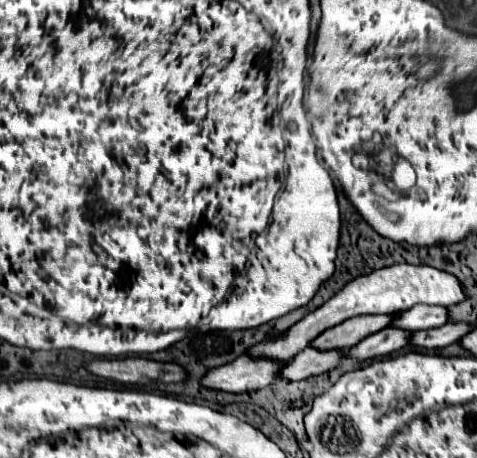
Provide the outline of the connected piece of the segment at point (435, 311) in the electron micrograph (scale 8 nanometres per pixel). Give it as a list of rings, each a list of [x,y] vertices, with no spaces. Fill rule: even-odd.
[[[412,306],[412,310],[404,310],[394,314],[392,328],[414,332],[414,330],[428,330],[436,326],[444,326],[448,322],[448,310],[442,306]]]

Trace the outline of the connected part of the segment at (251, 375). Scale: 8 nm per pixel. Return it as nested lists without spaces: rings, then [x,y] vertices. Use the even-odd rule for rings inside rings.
[[[244,354],[238,356],[234,362],[218,366],[208,370],[200,386],[216,392],[230,392],[230,394],[240,394],[240,392],[252,392],[266,388],[272,380],[276,380],[276,372],[282,368],[280,362],[262,358],[260,362],[252,358],[246,358]]]

